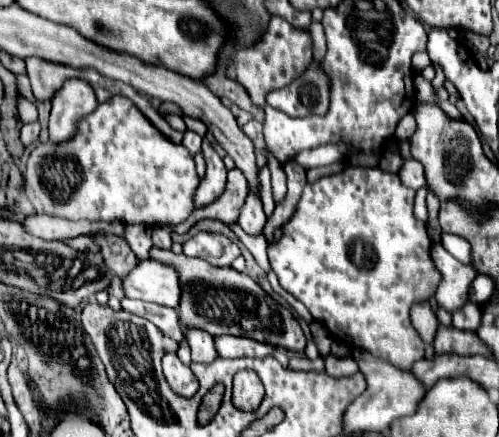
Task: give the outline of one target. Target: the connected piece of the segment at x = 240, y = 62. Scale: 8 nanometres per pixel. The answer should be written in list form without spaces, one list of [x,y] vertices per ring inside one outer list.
[[[276,16],[276,18],[270,20],[270,24],[268,24],[268,28],[264,32],[264,38],[256,46],[234,50],[232,60],[230,60],[228,68],[226,68],[226,76],[230,80],[240,82],[246,88],[246,92],[250,94],[254,106],[264,108],[268,92],[290,84],[302,72],[306,72],[306,68],[310,64],[312,64],[310,34],[290,28],[290,24],[286,24],[286,20]]]

